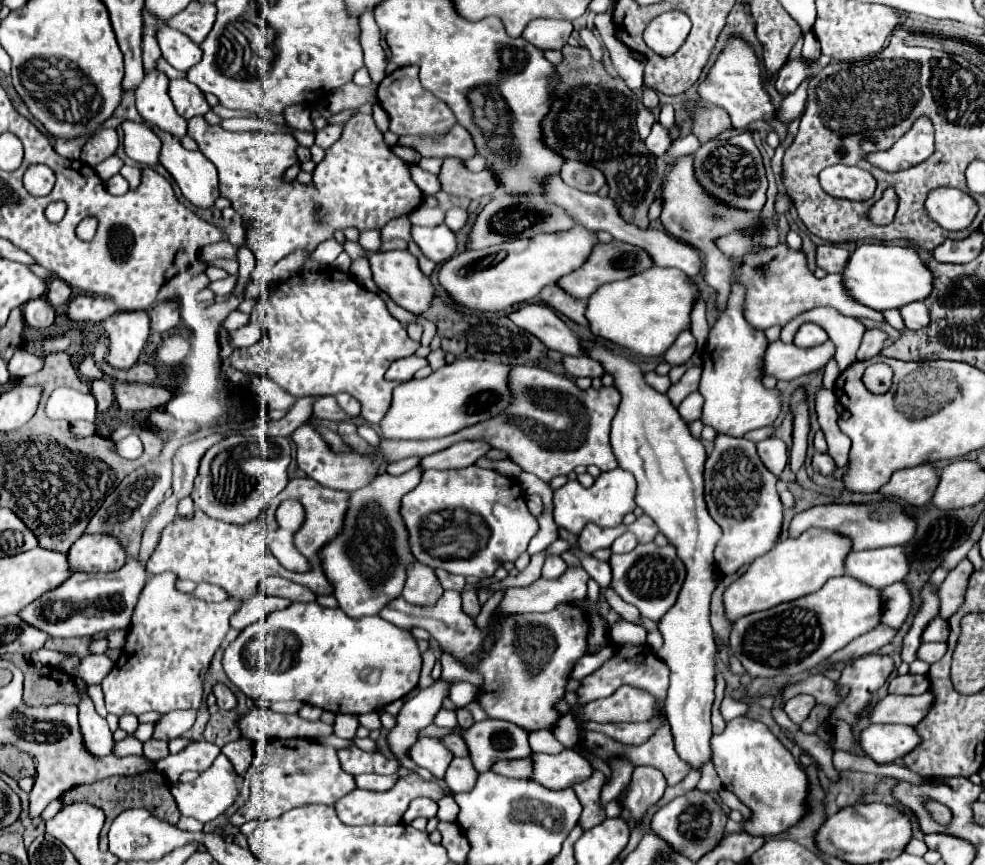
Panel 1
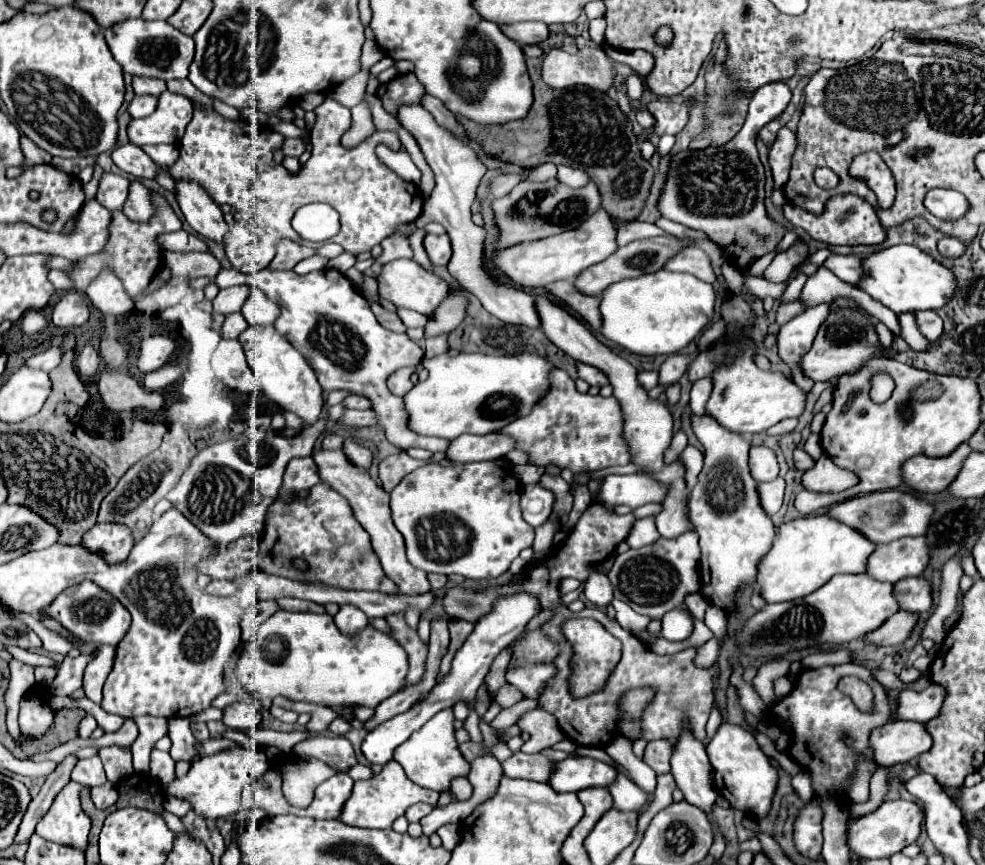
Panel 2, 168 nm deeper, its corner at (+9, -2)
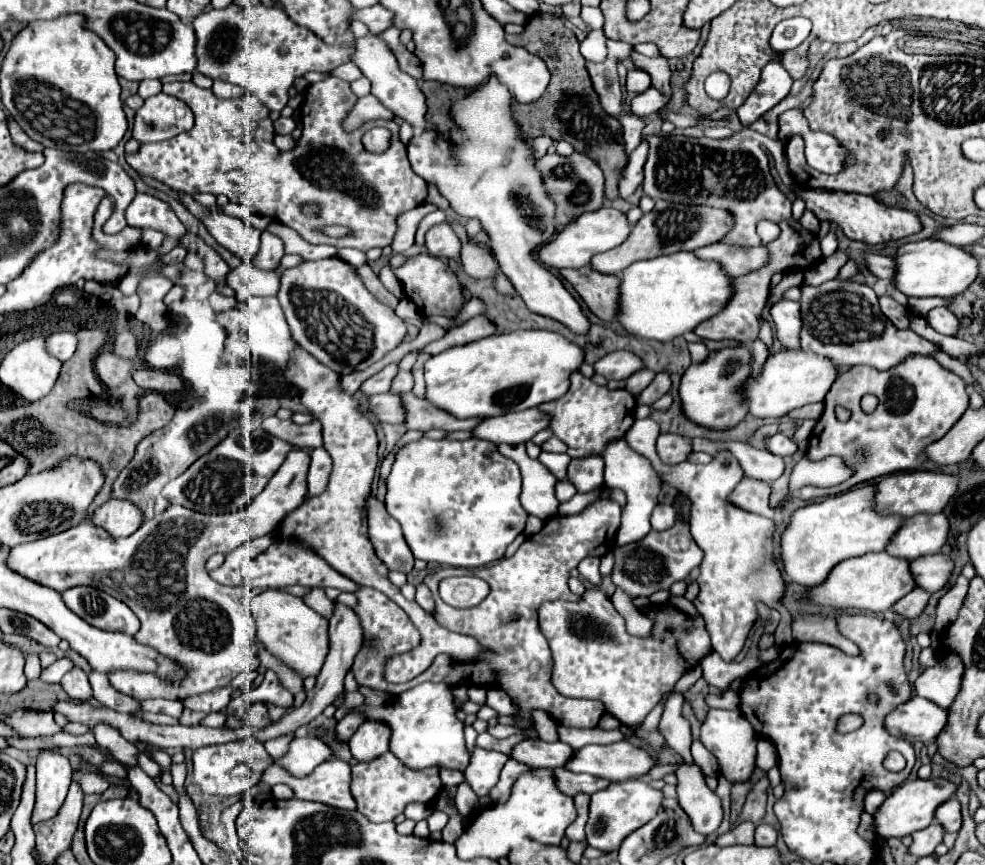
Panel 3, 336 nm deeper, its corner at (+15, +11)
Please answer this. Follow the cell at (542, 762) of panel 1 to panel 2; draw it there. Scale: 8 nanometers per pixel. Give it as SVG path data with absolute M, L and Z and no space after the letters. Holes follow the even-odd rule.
M567 757L555 763L551 787L555 791L581 791L589 787L609 787L617 779L617 769L591 757Z

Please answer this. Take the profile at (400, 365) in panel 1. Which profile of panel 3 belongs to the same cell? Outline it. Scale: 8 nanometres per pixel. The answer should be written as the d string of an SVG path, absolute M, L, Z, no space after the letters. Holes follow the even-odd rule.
M399 370L393 378L393 386L391 386L391 392L395 394L403 394L403 392L409 392L413 388L413 376L411 372L405 372L405 370Z

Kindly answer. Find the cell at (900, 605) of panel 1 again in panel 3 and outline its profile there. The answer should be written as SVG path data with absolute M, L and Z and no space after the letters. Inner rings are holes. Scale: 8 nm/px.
M933 554L933 556L923 556L913 562L909 562L911 574L915 578L915 584L923 590L929 590L931 594L941 590L953 570L953 562L945 554Z

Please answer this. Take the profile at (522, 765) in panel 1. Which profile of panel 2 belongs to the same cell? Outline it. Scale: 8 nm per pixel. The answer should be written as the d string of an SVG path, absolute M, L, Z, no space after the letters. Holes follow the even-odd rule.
M515 753L503 763L503 771L507 777L517 777L517 779L533 779L533 781L549 781L549 775L553 771L553 759L535 753L535 755L525 755L525 753Z

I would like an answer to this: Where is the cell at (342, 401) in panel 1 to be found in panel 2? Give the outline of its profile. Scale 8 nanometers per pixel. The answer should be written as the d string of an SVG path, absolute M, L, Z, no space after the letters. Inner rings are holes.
M351 395L351 397L347 397L343 401L343 405L347 409L371 409L371 401L367 397L363 397L363 395Z

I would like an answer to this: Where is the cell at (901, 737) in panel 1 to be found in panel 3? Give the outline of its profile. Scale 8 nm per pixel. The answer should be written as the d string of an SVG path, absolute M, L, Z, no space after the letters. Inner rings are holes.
M913 696L885 716L885 730L907 742L933 742L947 722L947 710Z

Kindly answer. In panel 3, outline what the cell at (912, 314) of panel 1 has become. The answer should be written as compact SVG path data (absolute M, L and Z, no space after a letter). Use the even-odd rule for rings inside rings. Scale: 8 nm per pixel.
M943 306L929 310L929 314L927 314L925 318L927 318L927 322L929 322L939 334L949 334L949 336L953 336L953 334L957 332L957 326L959 326L957 318L955 318L947 308L943 308Z

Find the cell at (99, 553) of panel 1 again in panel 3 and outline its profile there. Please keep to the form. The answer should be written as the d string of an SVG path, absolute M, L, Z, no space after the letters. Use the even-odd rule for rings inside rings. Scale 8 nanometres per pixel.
M107 500L93 512L91 522L113 534L113 538L123 538L141 526L141 510L129 500Z

